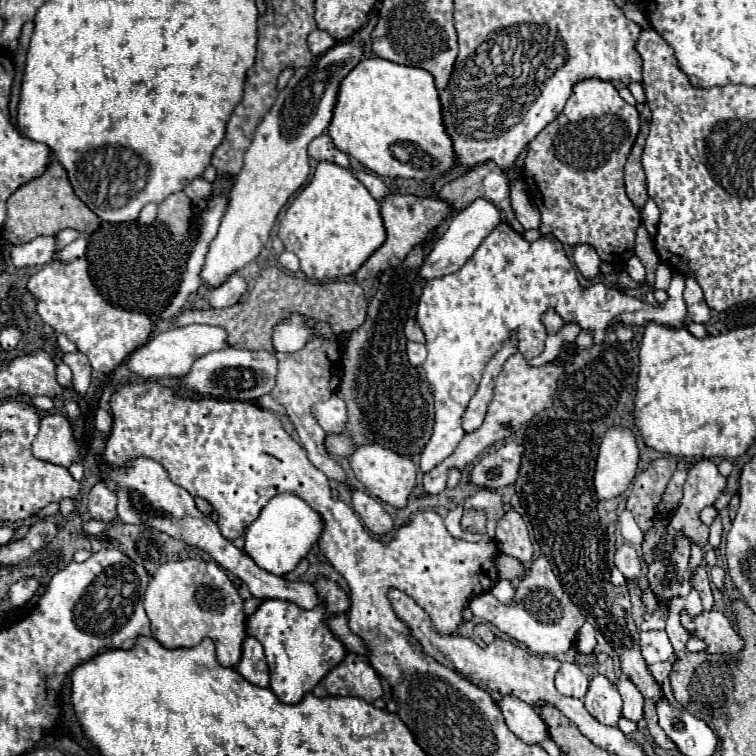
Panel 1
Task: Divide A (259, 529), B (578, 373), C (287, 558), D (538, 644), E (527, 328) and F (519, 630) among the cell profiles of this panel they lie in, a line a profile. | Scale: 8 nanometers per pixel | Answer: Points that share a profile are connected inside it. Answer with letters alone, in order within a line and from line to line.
A C
B
D F
E

